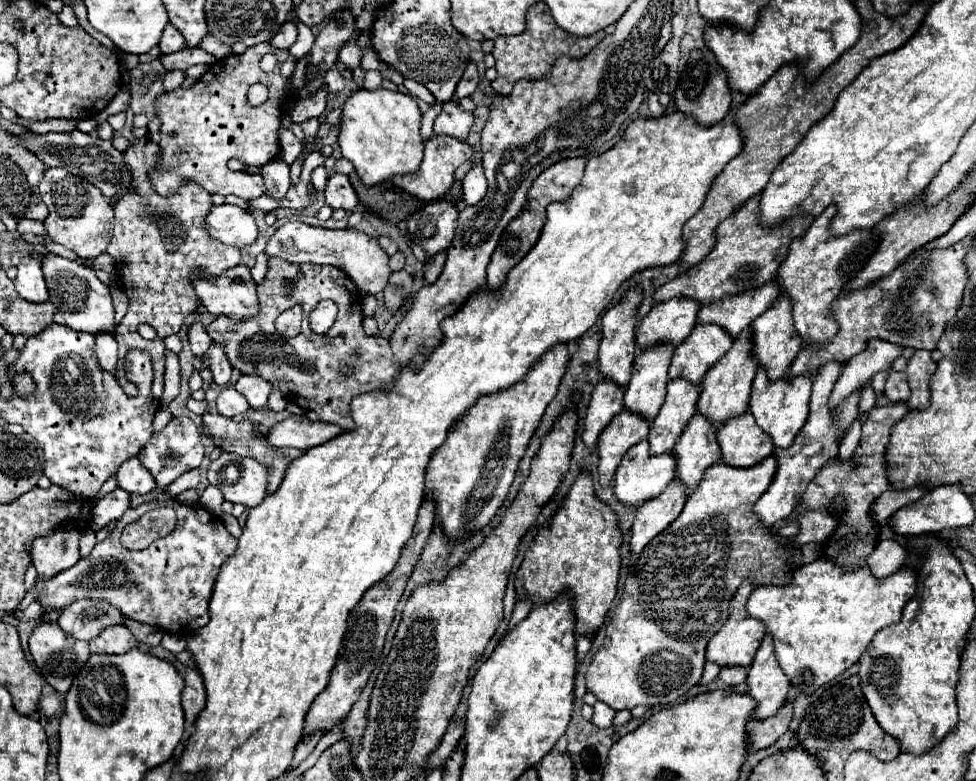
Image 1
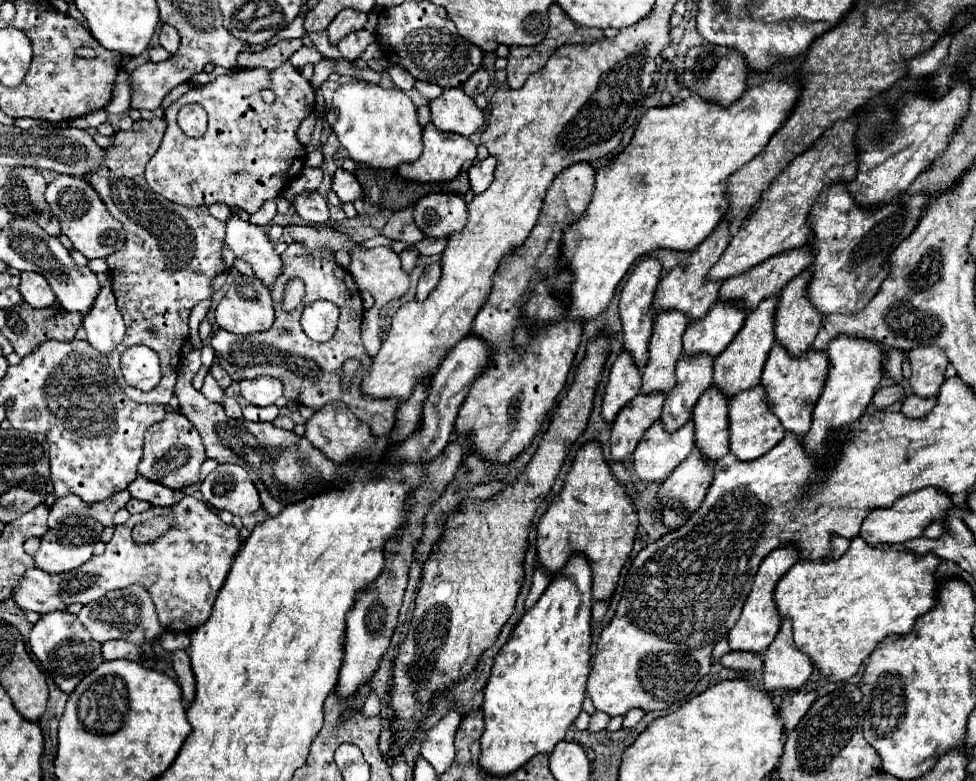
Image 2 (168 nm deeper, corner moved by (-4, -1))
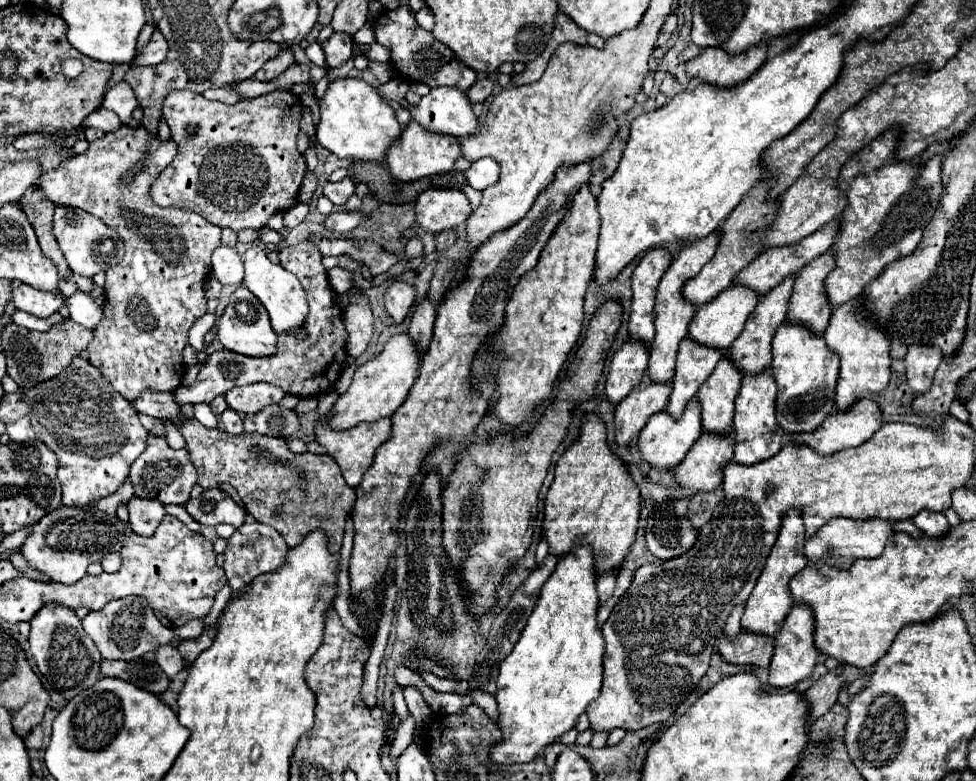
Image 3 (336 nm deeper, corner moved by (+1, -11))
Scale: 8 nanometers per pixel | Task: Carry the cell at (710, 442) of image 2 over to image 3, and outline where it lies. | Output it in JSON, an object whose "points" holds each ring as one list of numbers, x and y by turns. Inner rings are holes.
{"points":[[721,359,709,379,699,387,697,401,701,405,701,423,705,433,727,435,731,431,731,413,735,411,733,401,735,393,739,393,741,379,743,377]]}

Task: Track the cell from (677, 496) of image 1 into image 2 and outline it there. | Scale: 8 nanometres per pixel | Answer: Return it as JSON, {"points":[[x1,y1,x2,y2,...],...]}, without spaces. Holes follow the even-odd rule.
{"points":[[692,449,692,455,668,475,668,479,660,487,658,505,666,507,670,501,680,501,686,513,694,513,706,497,708,485,712,483,712,463,704,463,700,459,700,451]]}

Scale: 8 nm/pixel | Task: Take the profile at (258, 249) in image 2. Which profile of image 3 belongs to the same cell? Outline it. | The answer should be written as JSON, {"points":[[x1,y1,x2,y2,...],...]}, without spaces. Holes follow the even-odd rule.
{"points":[[237,243,235,245,243,265,245,265,245,281,243,285,265,305,269,317,271,317,271,327,275,333,281,333,281,331,291,331,295,333,297,337,303,339,303,333,301,333,301,325,303,325,303,319,307,315,307,299,305,299,305,291,299,283,299,279,289,273,287,269,283,269,281,265,273,265,269,259,267,259,267,251,261,249,257,243]]}

